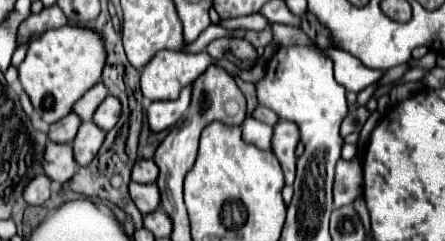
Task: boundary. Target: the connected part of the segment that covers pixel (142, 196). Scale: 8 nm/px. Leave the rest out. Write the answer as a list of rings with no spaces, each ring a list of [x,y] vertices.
[[[132,182],[130,184],[130,196],[136,204],[136,208],[146,216],[150,214],[152,210],[160,208],[160,190],[156,184],[136,184]]]

